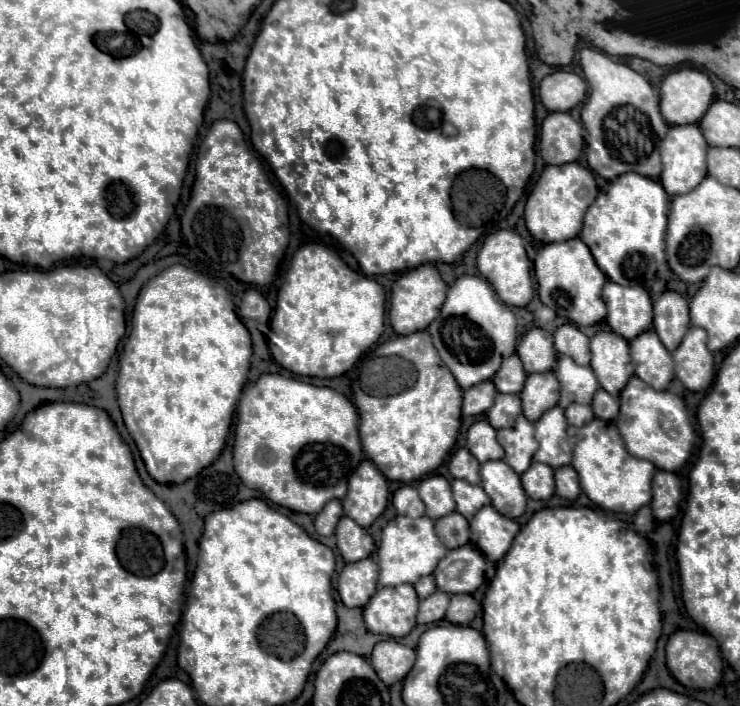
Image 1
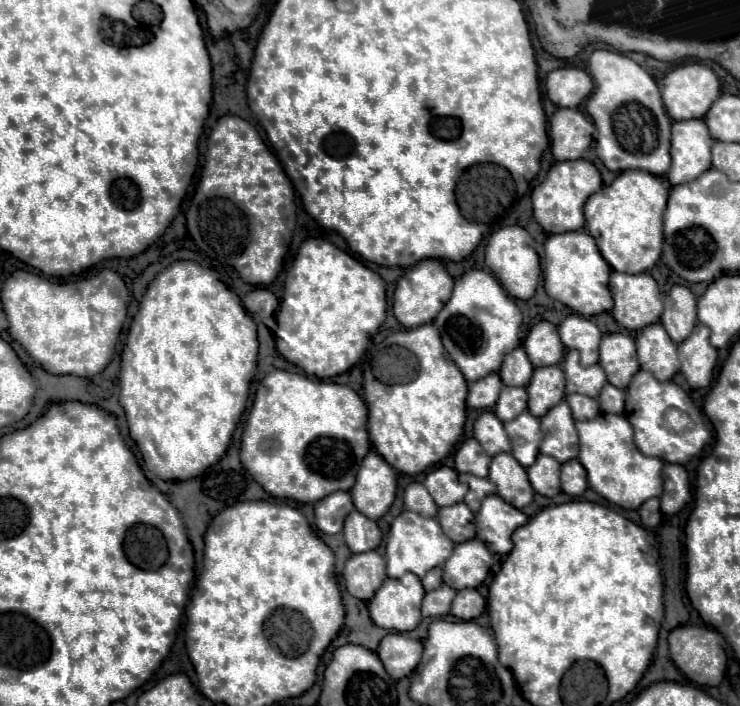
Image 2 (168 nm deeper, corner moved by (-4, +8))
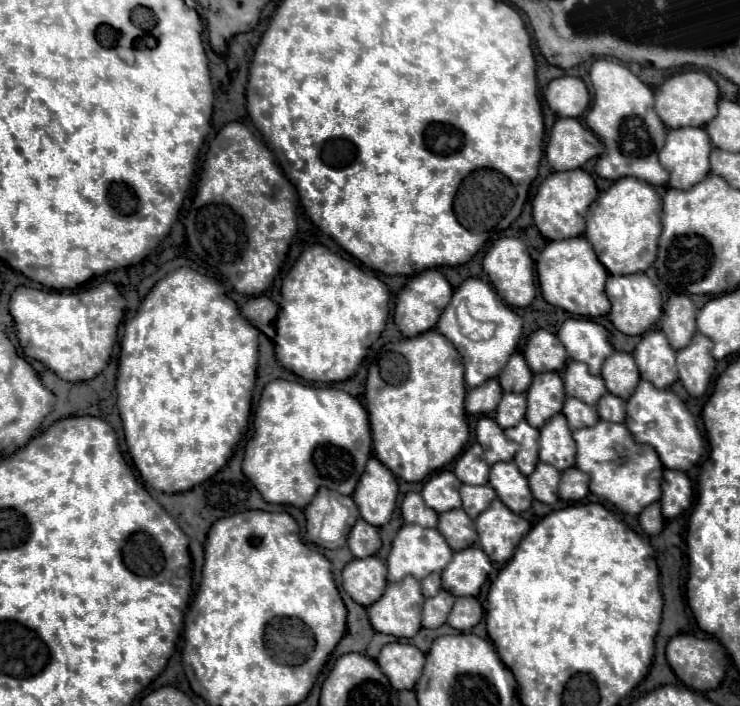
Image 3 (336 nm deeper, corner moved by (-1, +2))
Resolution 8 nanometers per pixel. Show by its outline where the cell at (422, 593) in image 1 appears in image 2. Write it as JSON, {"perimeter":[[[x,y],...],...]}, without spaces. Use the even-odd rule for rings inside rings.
{"perimeter":[[[432,568],[424,578],[422,578],[422,586],[424,590],[436,590],[436,586],[442,584],[442,568]]]}

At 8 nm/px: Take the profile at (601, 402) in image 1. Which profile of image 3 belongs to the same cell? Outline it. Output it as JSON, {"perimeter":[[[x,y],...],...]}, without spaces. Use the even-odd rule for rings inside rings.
{"perimeter":[[[607,392],[597,404],[597,412],[599,412],[601,420],[625,422],[625,400],[621,400],[619,396],[613,396],[613,394]]]}

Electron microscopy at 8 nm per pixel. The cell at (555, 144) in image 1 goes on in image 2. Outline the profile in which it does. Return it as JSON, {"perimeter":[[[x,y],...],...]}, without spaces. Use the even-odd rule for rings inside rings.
{"perimeter":[[[558,108],[550,118],[550,150],[556,160],[578,160],[592,134],[592,122],[574,108]]]}

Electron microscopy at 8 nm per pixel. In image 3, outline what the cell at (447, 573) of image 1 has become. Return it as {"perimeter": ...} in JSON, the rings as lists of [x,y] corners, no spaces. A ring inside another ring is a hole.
{"perimeter":[[[477,546],[465,548],[453,554],[453,560],[441,572],[443,588],[453,592],[453,596],[477,596],[481,586],[493,581],[498,570],[492,565],[489,556]]]}

